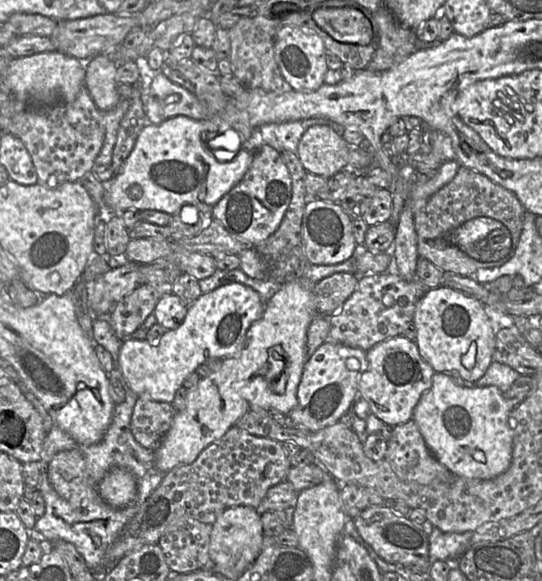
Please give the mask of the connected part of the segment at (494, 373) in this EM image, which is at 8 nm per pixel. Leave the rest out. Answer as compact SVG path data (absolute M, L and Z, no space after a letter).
M492 361L484 376L476 382L465 381L456 371L445 373L460 387L477 388L493 385L498 387L502 393L507 392L514 381L521 376L510 366L496 361Z

